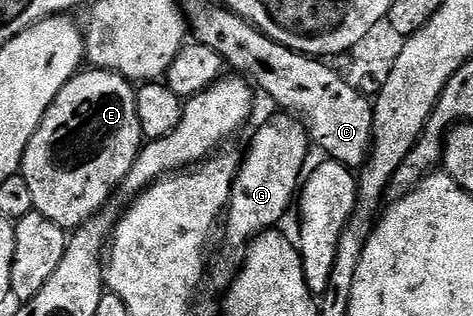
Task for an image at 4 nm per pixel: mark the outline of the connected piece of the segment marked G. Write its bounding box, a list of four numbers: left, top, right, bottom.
[205,115,309,294]

